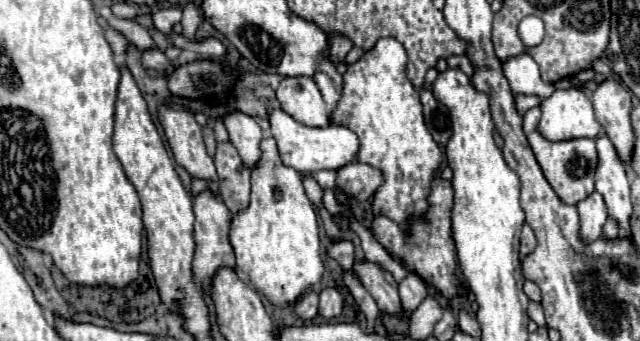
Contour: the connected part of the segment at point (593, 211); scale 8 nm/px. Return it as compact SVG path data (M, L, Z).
M594 191L586 199L582 199L578 205L580 213L580 237L582 241L594 241L602 235L602 227L608 219L608 207L604 197Z

